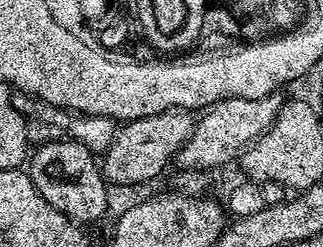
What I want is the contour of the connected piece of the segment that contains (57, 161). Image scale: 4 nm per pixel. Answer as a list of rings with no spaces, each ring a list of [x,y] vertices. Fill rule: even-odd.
[[[49,139],[47,143],[37,144],[28,159],[28,174],[40,197],[44,197],[52,209],[60,209],[60,213],[75,223],[91,225],[105,217],[108,184],[95,152],[80,141]]]

